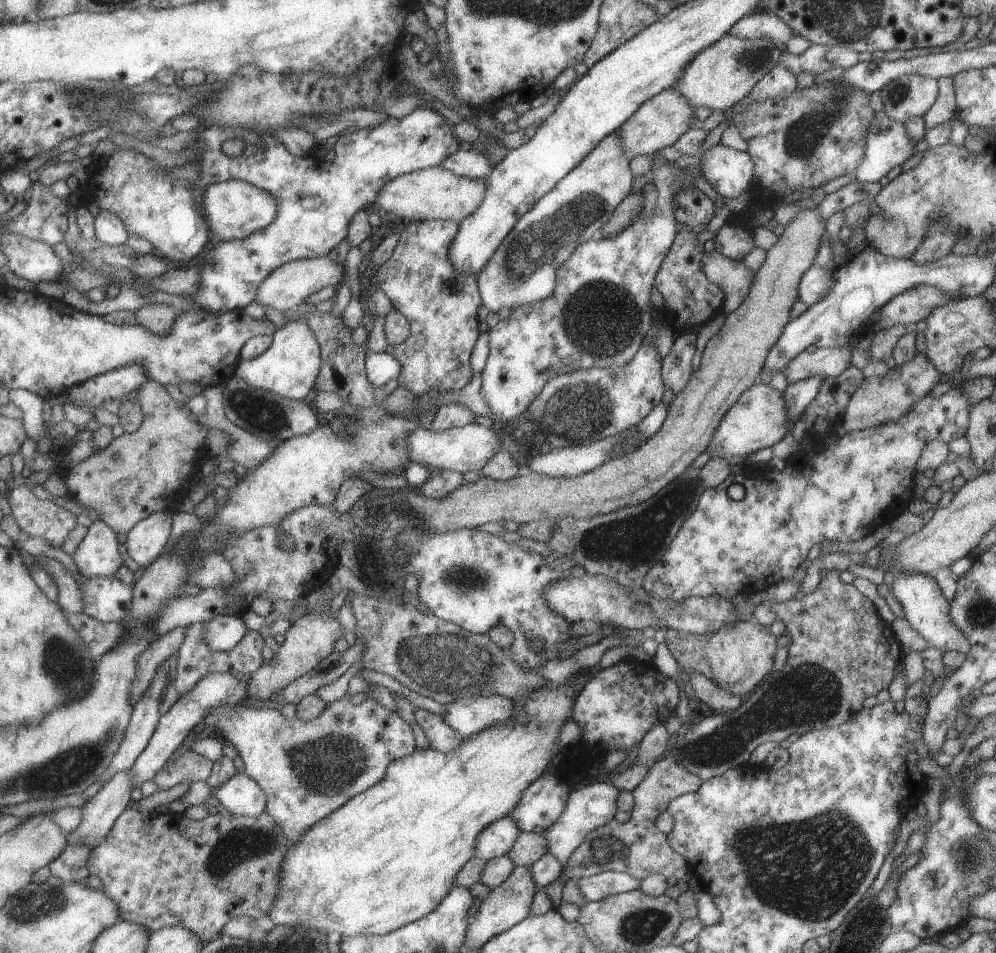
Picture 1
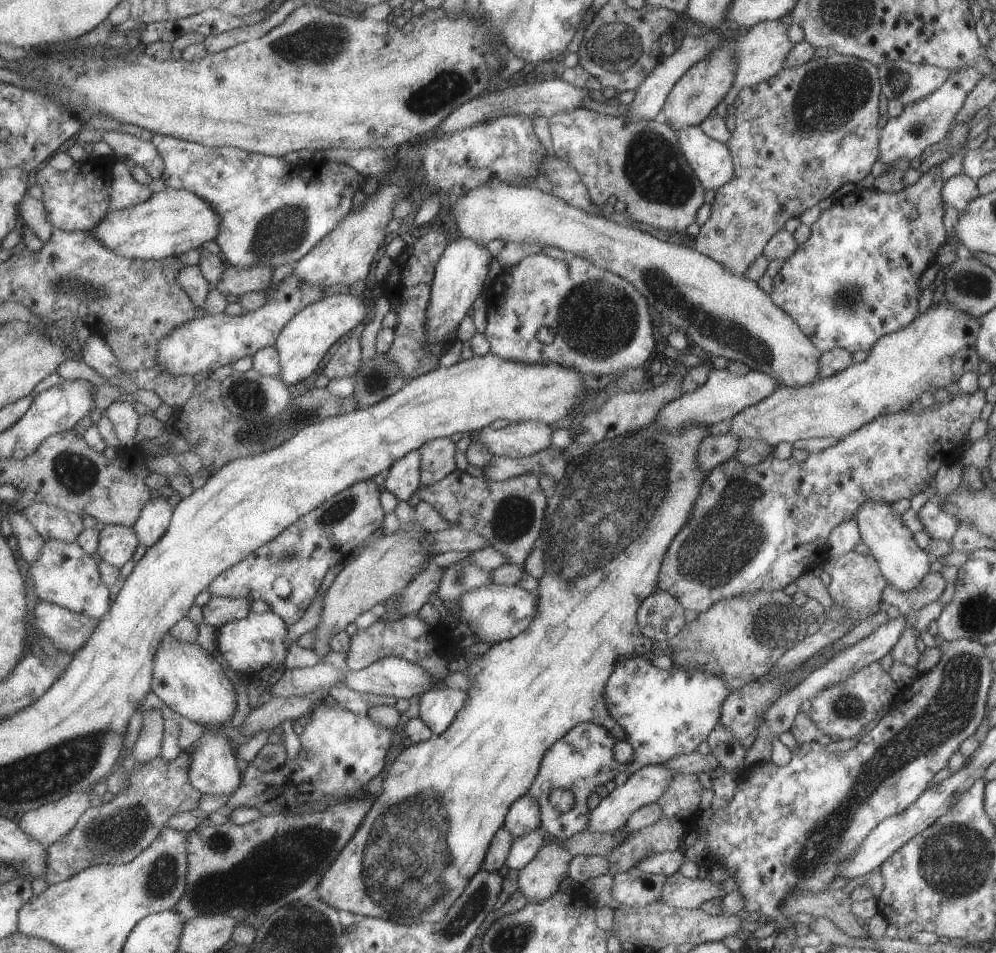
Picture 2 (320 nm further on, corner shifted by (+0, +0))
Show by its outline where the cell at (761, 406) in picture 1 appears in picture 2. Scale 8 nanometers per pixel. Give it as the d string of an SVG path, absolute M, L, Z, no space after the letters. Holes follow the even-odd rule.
M935 297L923 313L919 313L903 328L880 336L869 348L864 361L851 363L845 370L830 377L817 379L815 383L803 387L779 386L768 397L757 404L742 408L730 421L730 430L741 439L763 439L772 447L778 442L789 442L803 438L823 438L831 436L838 439L855 432L864 424L871 422L879 415L894 415L910 409L913 400L923 392L933 394L937 388L945 388L951 382L957 382L961 374L974 372L976 375L980 356L975 343L980 329L980 317L962 313L948 300Z

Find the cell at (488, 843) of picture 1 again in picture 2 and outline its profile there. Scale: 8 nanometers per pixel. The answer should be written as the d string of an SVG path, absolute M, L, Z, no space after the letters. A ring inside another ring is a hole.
M524 792L509 805L504 816L504 827L514 839L539 826L540 808L537 801L528 792Z

